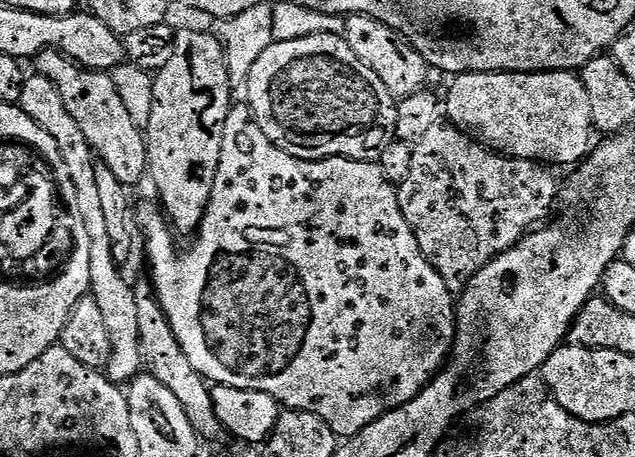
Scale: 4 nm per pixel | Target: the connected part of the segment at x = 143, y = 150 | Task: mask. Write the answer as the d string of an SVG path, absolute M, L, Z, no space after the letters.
M47 49L35 58L36 72L46 77L58 89L63 105L71 113L71 118L79 123L79 128L86 135L87 143L92 146L94 154L109 167L110 171L127 185L137 185L145 177L145 168L151 165L151 149L145 146L142 126L131 119L123 99L119 95L116 80L108 72L100 69L85 69L57 49Z

